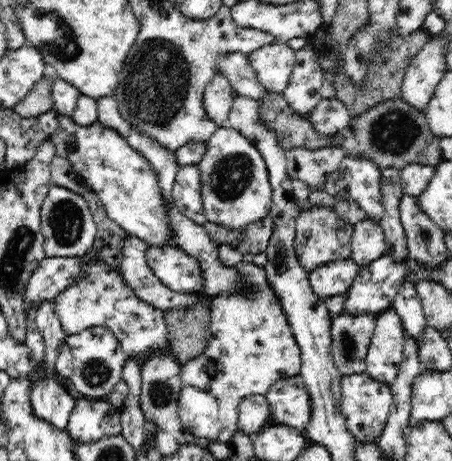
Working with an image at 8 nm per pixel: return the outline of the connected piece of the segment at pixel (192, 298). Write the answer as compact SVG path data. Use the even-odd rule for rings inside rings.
M125 238L121 250L122 277L134 293L159 310L181 310L201 302L202 293L182 293L167 288L147 264L148 244L140 238Z

